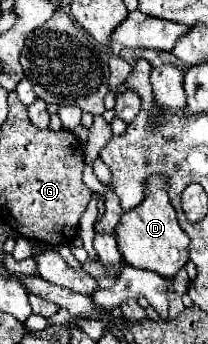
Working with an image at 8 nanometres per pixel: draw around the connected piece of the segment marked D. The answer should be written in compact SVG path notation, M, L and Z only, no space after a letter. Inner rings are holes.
M150 176L144 184L144 200L132 208L132 210L126 210L122 220L118 222L118 226L114 228L114 238L118 242L118 250L124 258L124 262L128 266L134 266L134 268L142 268L142 270L150 270L150 272L156 272L164 278L172 278L186 262L188 262L188 234L180 228L178 220L176 220L176 214L174 214L174 208L170 204L170 196L168 196L168 190L170 190L170 182L168 182L168 176Z

